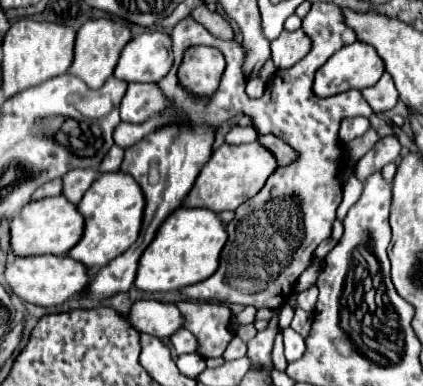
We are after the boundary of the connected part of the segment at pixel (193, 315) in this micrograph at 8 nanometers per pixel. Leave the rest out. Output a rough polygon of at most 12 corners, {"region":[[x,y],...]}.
{"region":[[177,302],[203,358],[225,352],[231,310],[219,302]]}

